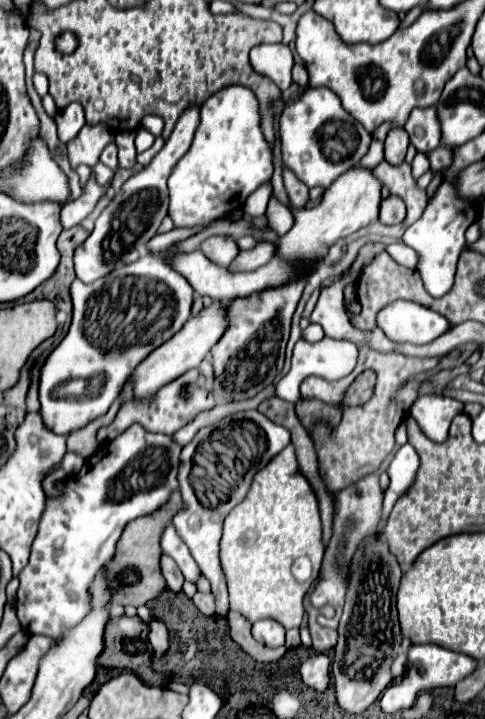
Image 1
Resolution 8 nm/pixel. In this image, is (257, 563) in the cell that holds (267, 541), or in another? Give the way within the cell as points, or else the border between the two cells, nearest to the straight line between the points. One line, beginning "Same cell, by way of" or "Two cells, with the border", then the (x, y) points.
Same cell, by way of (260, 552)

